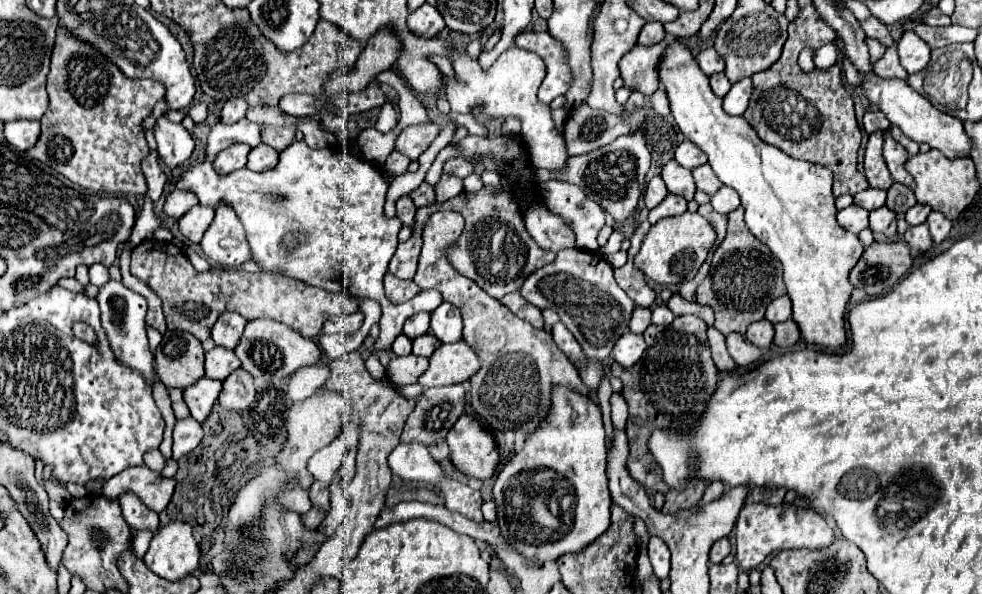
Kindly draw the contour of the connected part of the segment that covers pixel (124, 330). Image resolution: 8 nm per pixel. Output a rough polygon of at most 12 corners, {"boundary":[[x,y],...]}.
{"boundary":[[110,280],[100,288],[102,328],[114,358],[152,388],[146,298]]}

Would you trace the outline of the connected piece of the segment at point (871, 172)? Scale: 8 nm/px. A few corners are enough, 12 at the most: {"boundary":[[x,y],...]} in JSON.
{"boundary":[[882,132],[870,134],[864,172],[870,188],[888,190],[894,180],[882,156]]}

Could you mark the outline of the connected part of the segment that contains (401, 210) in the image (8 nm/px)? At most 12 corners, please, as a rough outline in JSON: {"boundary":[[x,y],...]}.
{"boundary":[[406,194],[396,202],[396,214],[404,226],[414,226],[416,206]]}

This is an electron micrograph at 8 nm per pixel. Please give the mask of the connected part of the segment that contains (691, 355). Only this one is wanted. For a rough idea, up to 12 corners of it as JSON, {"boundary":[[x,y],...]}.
{"boundary":[[706,322],[650,324],[632,368],[612,362],[630,416],[630,478],[692,508],[708,482],[662,480],[654,430],[694,430],[718,384]]}

